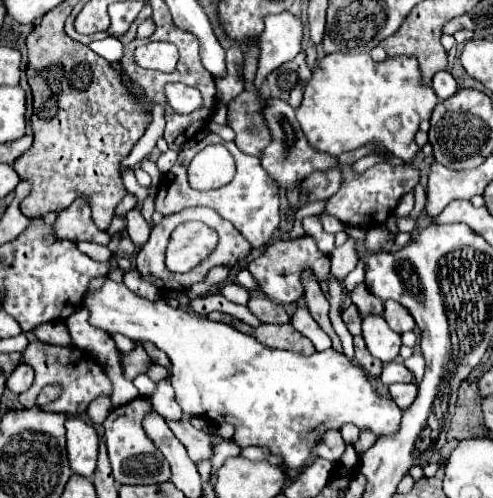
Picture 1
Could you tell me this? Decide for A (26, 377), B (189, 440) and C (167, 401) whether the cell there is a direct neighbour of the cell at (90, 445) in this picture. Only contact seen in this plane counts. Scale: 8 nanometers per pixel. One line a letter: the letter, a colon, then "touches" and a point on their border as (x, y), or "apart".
A: apart
B: apart
C: apart

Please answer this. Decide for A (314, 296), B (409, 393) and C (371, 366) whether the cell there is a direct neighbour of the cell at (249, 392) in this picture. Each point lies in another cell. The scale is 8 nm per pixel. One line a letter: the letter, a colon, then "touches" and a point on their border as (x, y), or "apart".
A: touches (336, 349)
B: touches (396, 403)
C: touches (363, 369)

